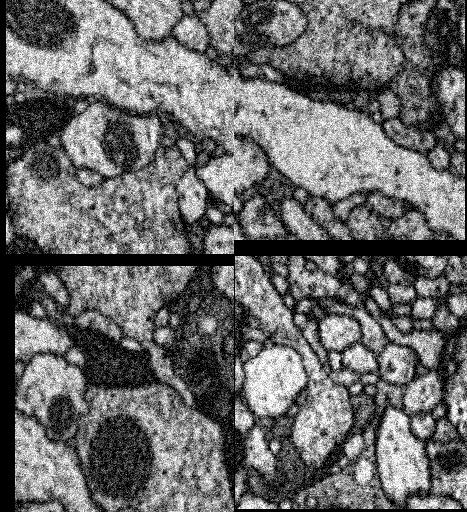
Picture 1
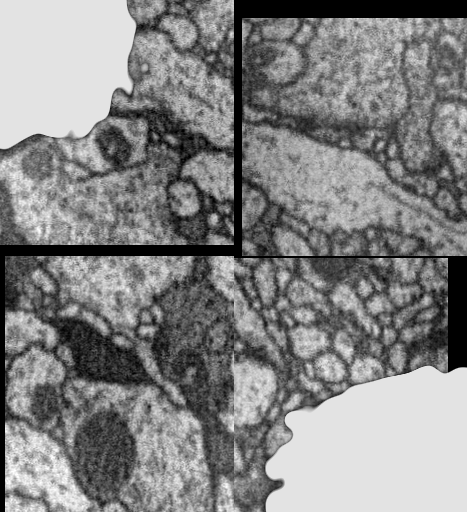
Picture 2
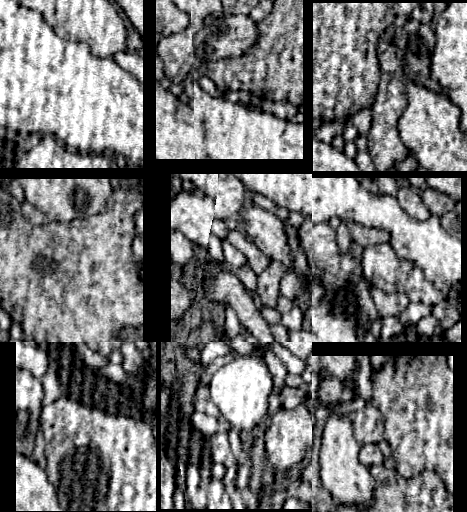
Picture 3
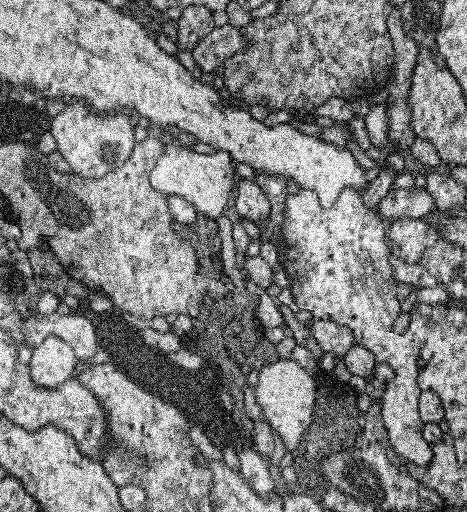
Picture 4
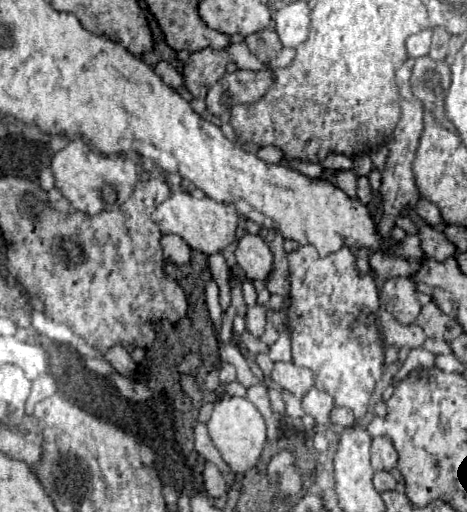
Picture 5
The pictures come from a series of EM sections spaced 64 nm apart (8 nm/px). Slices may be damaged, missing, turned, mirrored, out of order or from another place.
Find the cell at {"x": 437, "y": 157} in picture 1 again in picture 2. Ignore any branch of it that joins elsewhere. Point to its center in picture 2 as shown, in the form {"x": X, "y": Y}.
{"x": 446, "y": 200}

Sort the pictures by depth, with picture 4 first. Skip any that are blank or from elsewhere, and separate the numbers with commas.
4, 5, 3, 2, 1

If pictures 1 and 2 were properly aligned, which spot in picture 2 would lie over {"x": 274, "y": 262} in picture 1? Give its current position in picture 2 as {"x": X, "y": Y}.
{"x": 248, "y": 272}

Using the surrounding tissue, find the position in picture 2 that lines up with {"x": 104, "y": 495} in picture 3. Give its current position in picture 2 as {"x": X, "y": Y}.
{"x": 125, "y": 467}

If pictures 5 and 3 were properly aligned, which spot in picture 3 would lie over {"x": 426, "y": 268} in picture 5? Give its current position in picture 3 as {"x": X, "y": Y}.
{"x": 410, "y": 232}

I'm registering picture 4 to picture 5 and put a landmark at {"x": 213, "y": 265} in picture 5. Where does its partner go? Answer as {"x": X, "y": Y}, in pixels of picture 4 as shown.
{"x": 217, "y": 219}

